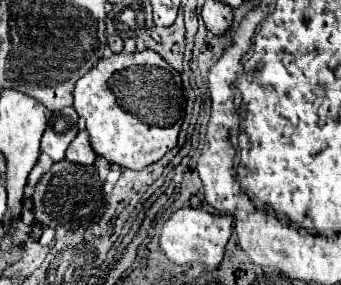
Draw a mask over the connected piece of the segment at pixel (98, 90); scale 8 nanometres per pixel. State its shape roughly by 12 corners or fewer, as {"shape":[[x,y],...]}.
{"shape":[[113,54],[75,84],[93,150],[141,170],[177,144],[179,72]]}

